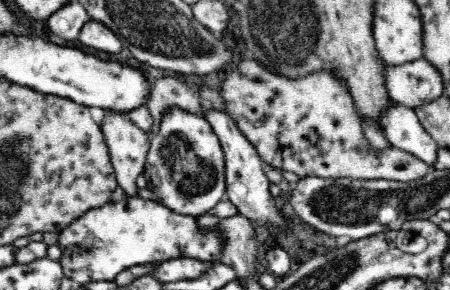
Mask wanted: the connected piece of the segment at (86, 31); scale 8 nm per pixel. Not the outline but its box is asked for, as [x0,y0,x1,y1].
[78,19,125,54]

